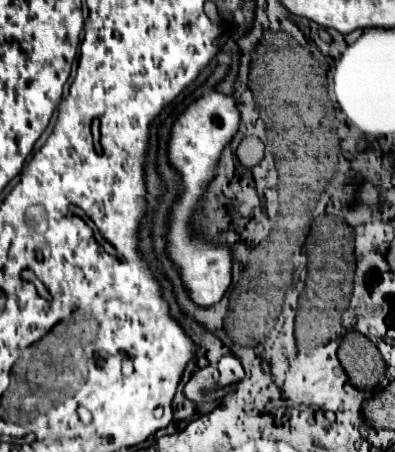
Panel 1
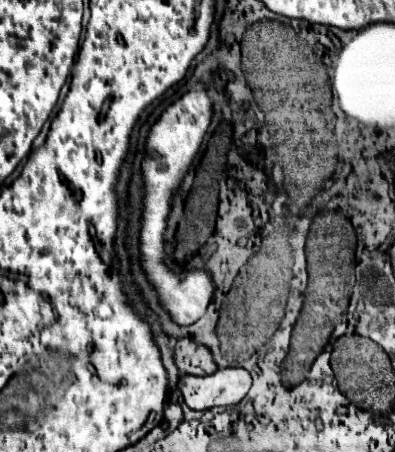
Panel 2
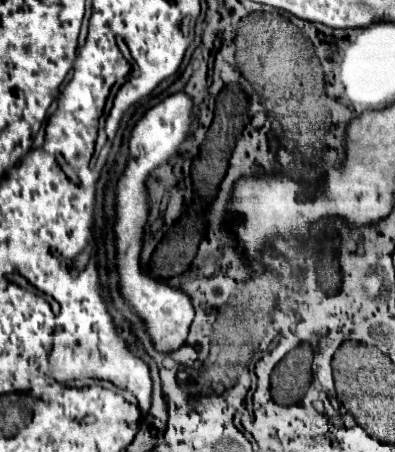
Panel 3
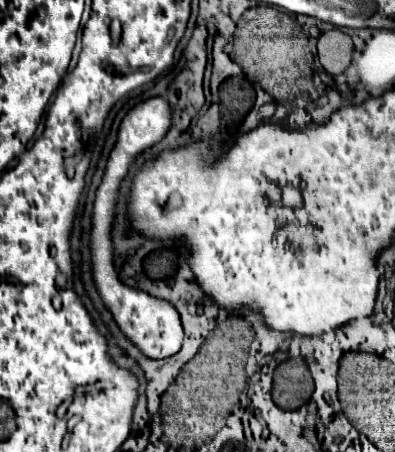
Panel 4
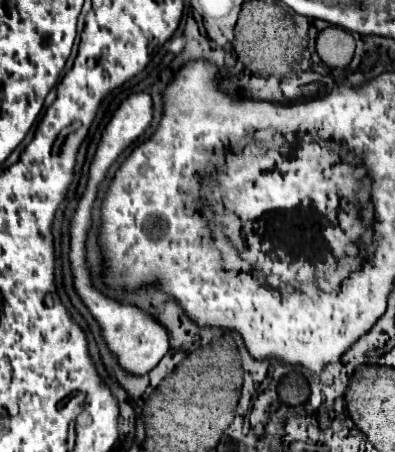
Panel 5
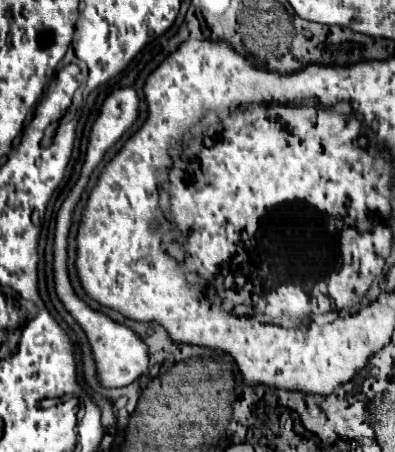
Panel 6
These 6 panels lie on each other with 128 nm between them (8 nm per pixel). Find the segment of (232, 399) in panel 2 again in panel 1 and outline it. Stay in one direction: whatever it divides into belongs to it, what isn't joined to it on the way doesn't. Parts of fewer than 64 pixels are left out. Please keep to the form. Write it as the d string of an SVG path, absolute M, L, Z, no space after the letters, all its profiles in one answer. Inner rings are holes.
M225 355L221 357L218 361L217 369L220 374L218 382L218 386L220 387L234 385L240 382L245 376L244 368L239 359L233 355ZM226 378L230 378L230 380L226 380Z

